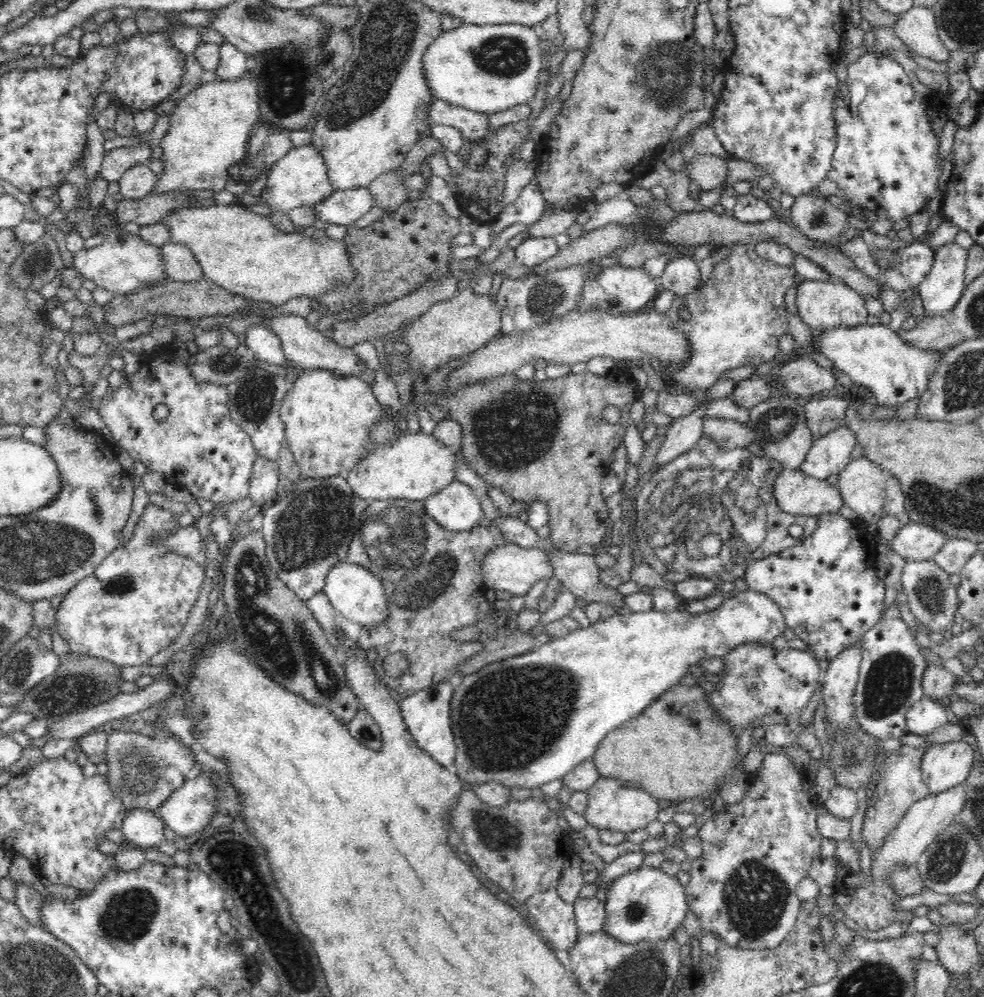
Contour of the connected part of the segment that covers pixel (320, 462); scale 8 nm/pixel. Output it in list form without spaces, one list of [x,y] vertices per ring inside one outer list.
[[[318,367],[316,369],[305,369],[301,372],[299,377],[293,382],[292,388],[289,388],[280,412],[286,427],[284,442],[288,443],[290,450],[294,453],[295,461],[301,468],[301,478],[328,479],[332,478],[332,476],[346,476],[346,474],[349,473],[350,470],[352,470],[352,468],[354,468],[364,457],[365,452],[370,450],[370,442],[372,442],[370,434],[372,434],[372,432],[374,432],[374,428],[382,422],[383,414],[382,403],[380,403],[380,401],[376,398],[376,395],[374,395],[372,386],[366,381],[360,380],[360,376],[348,375],[348,373],[341,373],[340,371],[332,369],[323,369],[322,367]]]

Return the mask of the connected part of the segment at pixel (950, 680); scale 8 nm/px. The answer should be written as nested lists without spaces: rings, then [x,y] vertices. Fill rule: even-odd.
[[[930,663],[924,672],[923,692],[925,697],[945,704],[953,696],[957,686],[956,678],[945,669],[944,664]]]

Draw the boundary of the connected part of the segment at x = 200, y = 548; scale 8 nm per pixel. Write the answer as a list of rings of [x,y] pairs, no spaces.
[[[194,524],[180,528],[176,534],[168,536],[166,542],[172,553],[184,554],[202,565],[208,560],[208,546],[204,544],[202,532]]]

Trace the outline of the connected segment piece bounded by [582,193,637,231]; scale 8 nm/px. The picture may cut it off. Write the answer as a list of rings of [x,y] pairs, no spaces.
[[[623,193],[597,204],[594,216],[591,216],[589,221],[582,226],[592,231],[596,228],[602,228],[602,226],[622,224],[636,211],[636,204],[631,202],[629,197]]]

